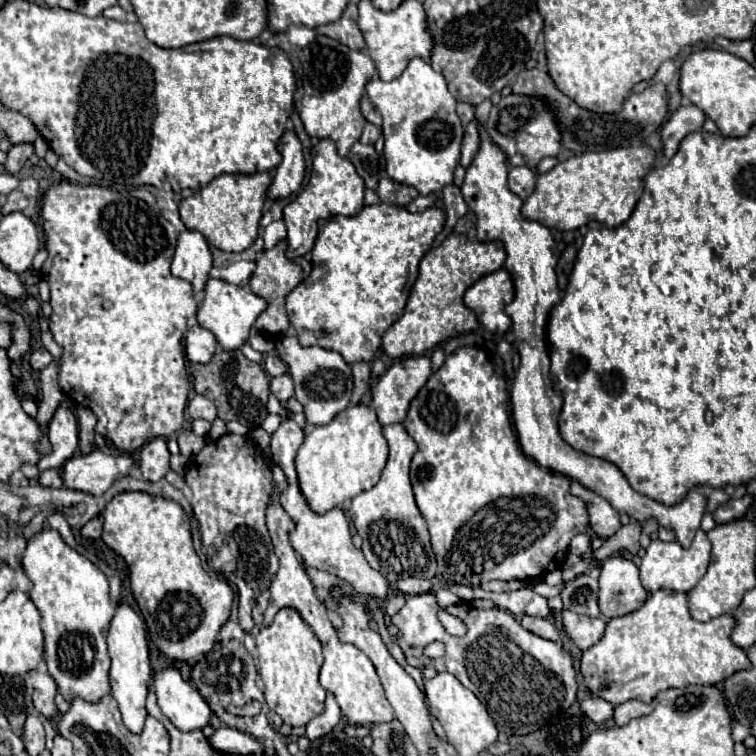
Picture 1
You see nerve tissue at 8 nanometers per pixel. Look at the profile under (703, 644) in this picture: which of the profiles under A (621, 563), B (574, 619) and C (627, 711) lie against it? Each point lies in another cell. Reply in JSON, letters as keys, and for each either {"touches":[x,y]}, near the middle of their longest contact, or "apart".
{"A":{"touches":[629,612]},"B":{"touches":[597,640]},"C":{"touches":[632,699]}}

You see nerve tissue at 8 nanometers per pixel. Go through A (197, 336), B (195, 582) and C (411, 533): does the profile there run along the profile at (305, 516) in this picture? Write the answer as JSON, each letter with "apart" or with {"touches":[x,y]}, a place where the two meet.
{"A":"apart","B":"apart","C":{"touches":[374,569]}}

